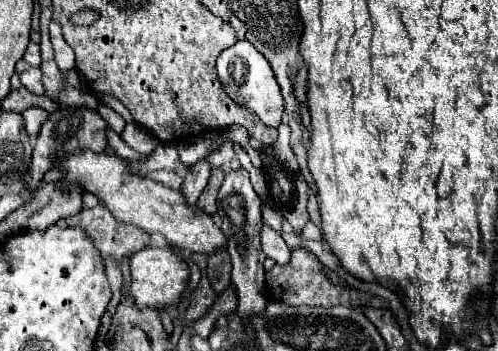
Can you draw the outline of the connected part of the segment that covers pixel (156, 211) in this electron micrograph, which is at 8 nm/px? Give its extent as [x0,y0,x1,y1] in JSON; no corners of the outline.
[59,150,227,254]

